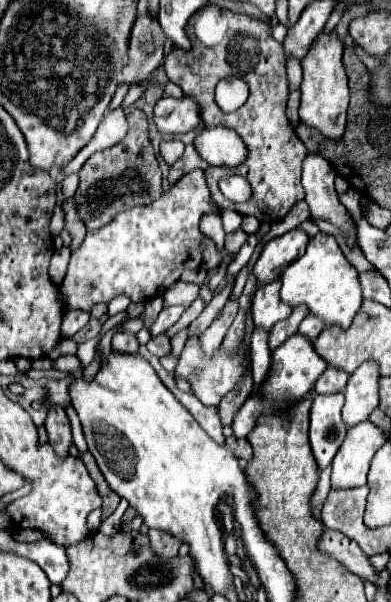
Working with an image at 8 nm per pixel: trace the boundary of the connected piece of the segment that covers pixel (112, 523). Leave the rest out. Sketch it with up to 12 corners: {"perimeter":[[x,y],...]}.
{"perimeter":[[121,499],[114,513],[101,523],[99,530],[113,537],[120,529],[122,516],[129,507]]}

